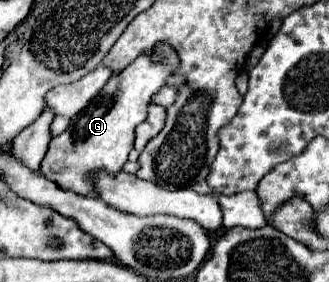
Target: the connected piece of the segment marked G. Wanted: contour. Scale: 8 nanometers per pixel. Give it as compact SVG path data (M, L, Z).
M159 43L155 47L155 55L159 57L159 61L145 53L139 55L121 73L113 75L101 89L101 93L93 99L93 103L87 105L79 115L75 115L61 135L51 139L49 151L41 163L41 173L47 179L79 195L93 195L93 187L87 181L87 175L91 171L107 169L109 173L115 173L125 165L127 155L133 149L135 127L145 121L153 95L167 83L167 79L179 67L179 57L171 49L171 45Z

